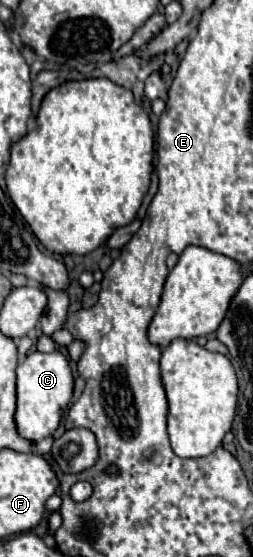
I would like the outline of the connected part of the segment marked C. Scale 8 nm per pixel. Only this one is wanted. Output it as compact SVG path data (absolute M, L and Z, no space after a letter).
M30 352L26 360L16 370L18 382L16 382L16 430L22 438L30 440L32 444L40 442L42 438L48 438L54 434L54 430L60 426L64 408L68 406L72 398L74 378L68 364L68 358L64 358L60 352Z

